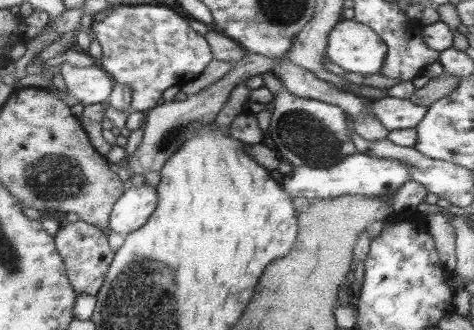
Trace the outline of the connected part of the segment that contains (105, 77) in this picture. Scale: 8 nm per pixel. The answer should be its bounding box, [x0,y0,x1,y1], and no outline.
[59,61,114,116]

